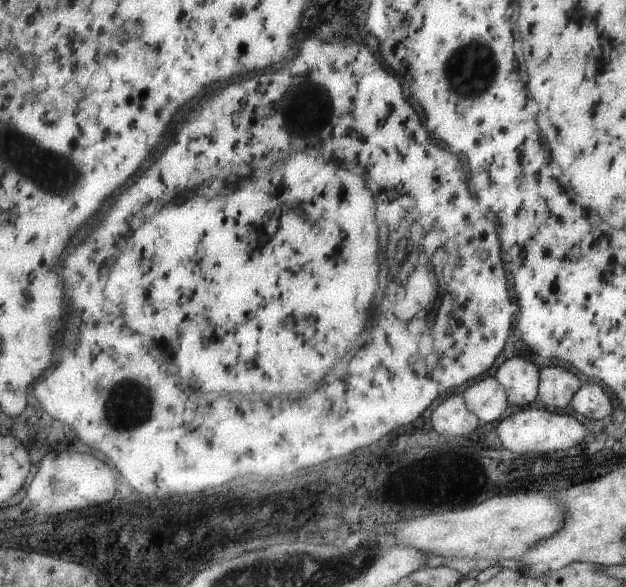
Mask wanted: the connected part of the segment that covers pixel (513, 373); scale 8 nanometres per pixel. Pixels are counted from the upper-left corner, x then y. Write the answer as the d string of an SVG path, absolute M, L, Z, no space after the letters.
M529 358L508 359L499 366L495 377L508 389L511 406L531 405L539 395L540 370L529 361Z

